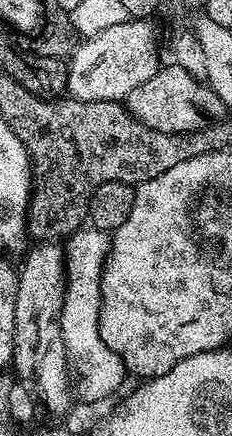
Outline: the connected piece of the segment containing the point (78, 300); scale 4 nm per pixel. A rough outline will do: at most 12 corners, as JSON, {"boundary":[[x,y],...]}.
{"boundary":[[73,232],[61,314],[68,351],[87,363],[86,399],[127,368],[100,338],[107,232]]}

